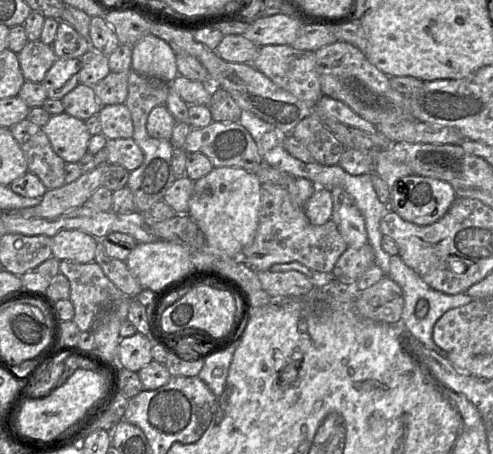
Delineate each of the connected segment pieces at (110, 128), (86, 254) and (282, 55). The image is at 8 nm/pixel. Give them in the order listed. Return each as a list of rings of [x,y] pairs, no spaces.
[[[122,104],[104,105],[98,113],[102,134],[107,139],[127,139],[133,136],[131,113]]]
[[[61,230],[52,240],[52,256],[81,264],[94,261],[98,239],[80,230]]]
[[[265,45],[259,48],[252,64],[283,90],[308,105],[316,105],[322,96],[322,91],[314,52],[299,50],[291,45]]]

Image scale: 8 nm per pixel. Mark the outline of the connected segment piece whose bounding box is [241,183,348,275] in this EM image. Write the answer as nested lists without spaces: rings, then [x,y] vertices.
[[[272,183],[261,185],[261,206],[256,235],[253,242],[245,246],[241,253],[241,259],[251,268],[256,271],[265,271],[274,264],[300,262],[316,274],[333,275],[332,270],[336,262],[347,248],[347,243],[333,220],[330,219],[323,225],[312,225],[303,209],[292,202],[285,187]]]

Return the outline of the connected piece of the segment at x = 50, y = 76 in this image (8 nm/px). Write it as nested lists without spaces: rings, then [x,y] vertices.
[[[57,58],[42,84],[49,98],[62,99],[79,84],[80,58]]]

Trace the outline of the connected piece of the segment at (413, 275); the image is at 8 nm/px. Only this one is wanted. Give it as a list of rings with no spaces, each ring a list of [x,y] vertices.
[[[399,255],[390,257],[390,270],[386,276],[390,277],[402,288],[404,307],[401,322],[403,326],[427,348],[446,357],[444,350],[437,346],[433,341],[433,327],[445,312],[472,302],[474,298],[465,293],[450,295],[432,289],[413,269],[408,267],[402,261]]]

